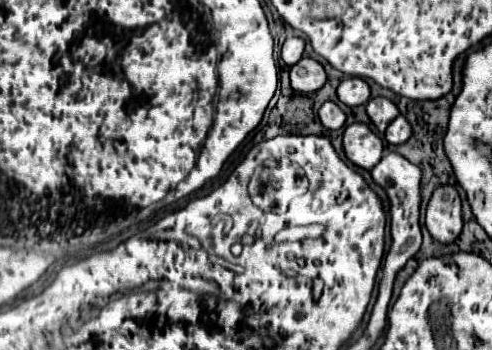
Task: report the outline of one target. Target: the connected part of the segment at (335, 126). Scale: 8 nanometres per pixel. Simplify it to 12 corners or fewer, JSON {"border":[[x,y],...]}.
{"border":[[335,102],[319,108],[321,124],[327,130],[339,130],[347,116]]}

